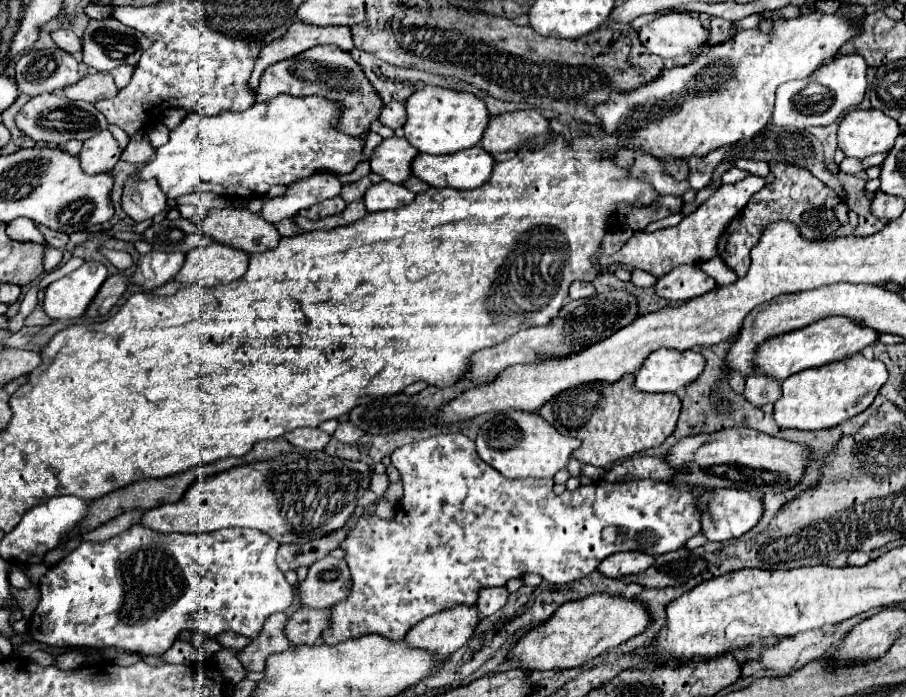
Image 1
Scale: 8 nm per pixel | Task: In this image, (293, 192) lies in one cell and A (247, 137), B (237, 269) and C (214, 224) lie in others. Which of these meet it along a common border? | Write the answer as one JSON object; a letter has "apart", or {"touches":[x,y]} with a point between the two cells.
{"A":{"touches":[300,179]},"B":"apart","C":{"touches":[266,219]}}

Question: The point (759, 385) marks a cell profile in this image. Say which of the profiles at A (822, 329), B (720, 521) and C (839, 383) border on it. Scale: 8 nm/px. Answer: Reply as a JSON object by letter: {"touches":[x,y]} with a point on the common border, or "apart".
{"A":{"touches":[769,375]},"B":"apart","C":{"touches":[781,392]}}

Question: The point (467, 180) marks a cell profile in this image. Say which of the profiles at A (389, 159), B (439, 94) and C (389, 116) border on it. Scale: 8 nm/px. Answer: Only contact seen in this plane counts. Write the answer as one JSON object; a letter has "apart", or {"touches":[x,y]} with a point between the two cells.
{"A":{"touches":[411,162]},"B":{"touches":[448,153]},"C":"apart"}

